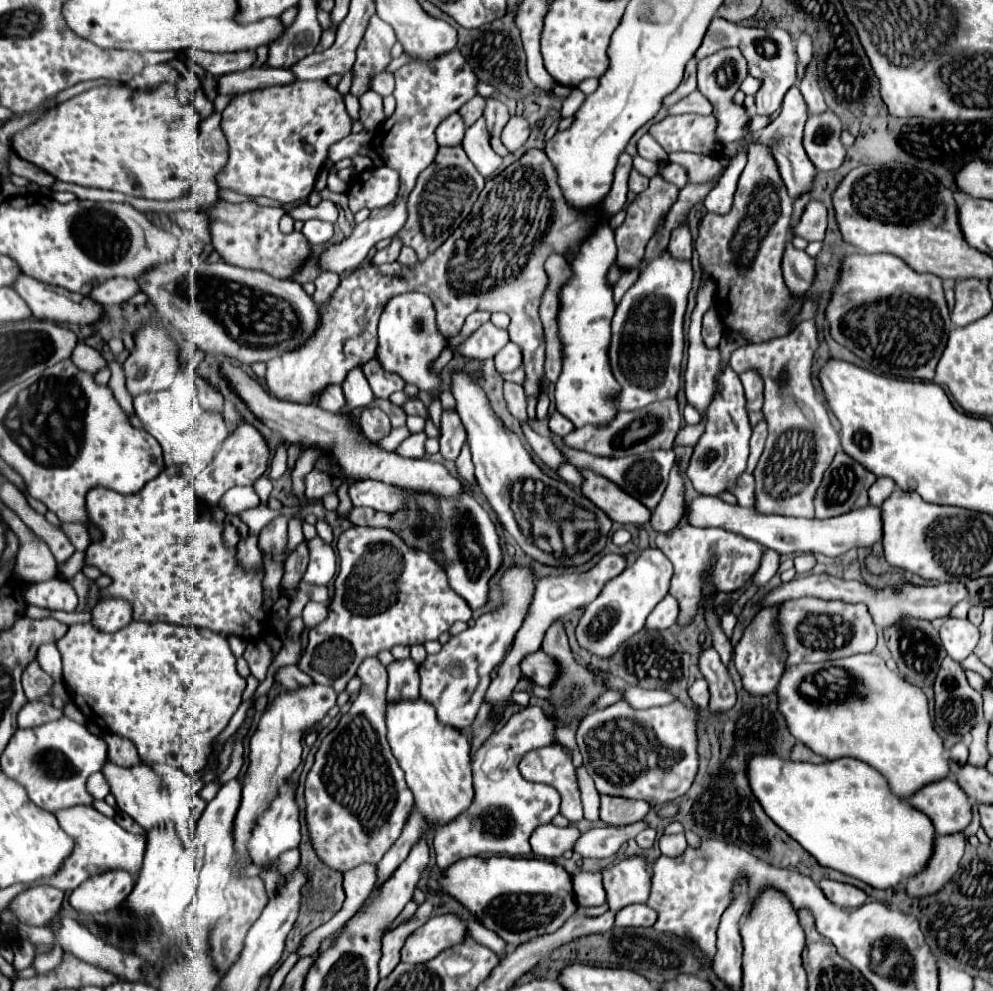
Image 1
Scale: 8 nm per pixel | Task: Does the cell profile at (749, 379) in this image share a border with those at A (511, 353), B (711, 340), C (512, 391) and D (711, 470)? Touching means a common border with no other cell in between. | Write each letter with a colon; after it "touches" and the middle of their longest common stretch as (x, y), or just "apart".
A: apart
B: apart
C: apart
D: touches (744, 393)

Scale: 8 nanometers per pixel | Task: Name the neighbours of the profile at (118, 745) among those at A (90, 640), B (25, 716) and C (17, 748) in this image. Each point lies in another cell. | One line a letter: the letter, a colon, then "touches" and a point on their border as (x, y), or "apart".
A: touches (130, 741)
B: apart
C: touches (107, 748)

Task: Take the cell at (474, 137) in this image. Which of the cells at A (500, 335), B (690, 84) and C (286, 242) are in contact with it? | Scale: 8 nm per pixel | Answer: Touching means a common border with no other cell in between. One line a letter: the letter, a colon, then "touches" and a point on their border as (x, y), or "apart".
A: apart
B: apart
C: apart

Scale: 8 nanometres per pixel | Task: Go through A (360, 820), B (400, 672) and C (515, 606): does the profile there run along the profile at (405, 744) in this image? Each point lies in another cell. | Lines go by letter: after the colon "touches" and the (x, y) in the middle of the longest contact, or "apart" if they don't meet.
A: touches (396, 759)
B: touches (403, 701)
C: touches (440, 722)

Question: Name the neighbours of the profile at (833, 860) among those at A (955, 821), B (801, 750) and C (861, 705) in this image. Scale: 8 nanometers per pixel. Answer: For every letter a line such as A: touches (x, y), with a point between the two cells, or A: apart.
A: touches (925, 814)
B: touches (809, 762)
C: touches (876, 771)

